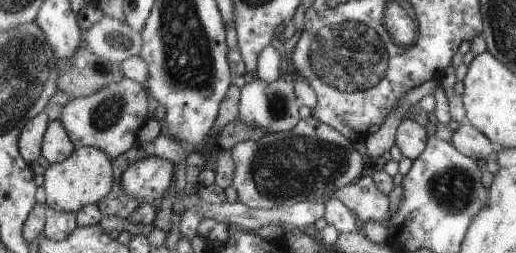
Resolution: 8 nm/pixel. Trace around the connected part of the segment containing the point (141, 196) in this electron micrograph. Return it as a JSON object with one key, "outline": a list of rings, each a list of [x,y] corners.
{"outline":[[[149,155],[129,164],[122,174],[122,189],[127,197],[154,206],[156,214],[163,196],[173,184],[173,162]]]}

